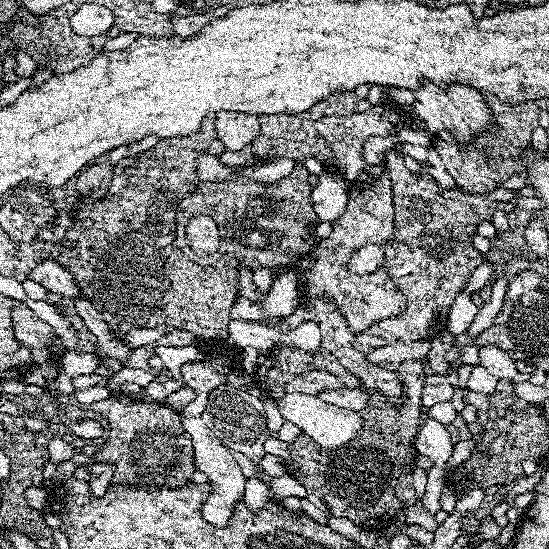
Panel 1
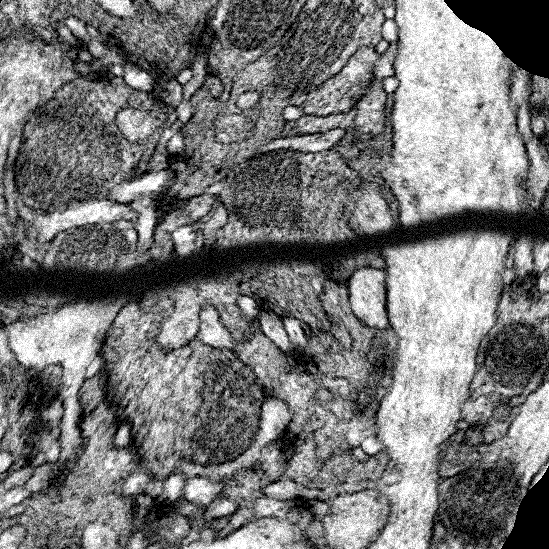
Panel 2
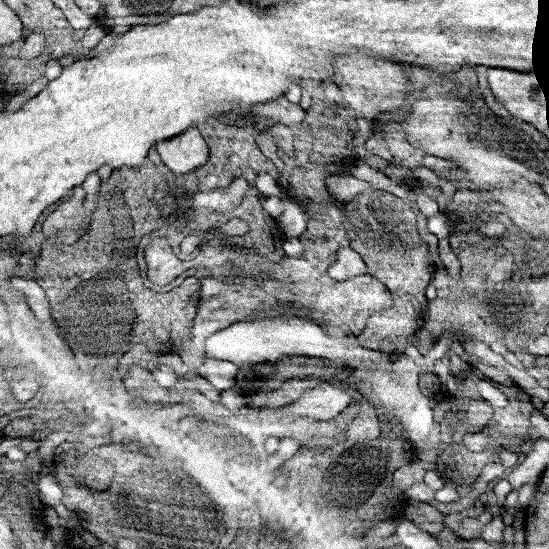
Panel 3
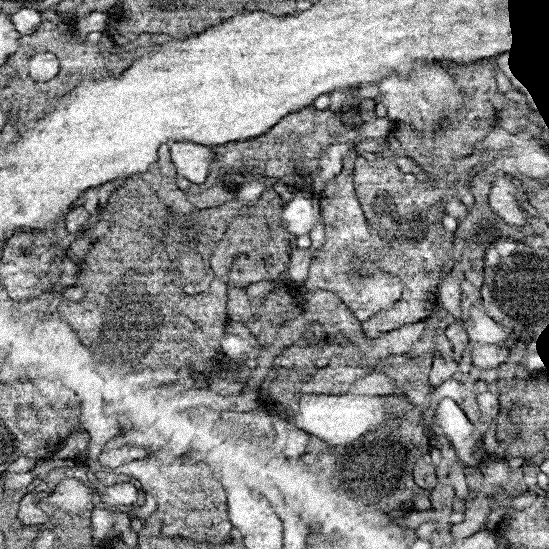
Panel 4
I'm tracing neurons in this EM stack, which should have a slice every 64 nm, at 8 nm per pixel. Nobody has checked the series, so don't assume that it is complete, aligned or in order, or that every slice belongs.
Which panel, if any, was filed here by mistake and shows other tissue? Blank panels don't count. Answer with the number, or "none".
none

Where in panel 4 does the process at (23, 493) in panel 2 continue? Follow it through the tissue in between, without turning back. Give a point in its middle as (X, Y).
(484, 330)

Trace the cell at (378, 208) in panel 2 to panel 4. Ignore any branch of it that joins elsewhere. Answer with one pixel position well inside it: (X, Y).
(80, 222)

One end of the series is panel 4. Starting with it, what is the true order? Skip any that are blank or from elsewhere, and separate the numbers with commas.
4, 1, 3, 2

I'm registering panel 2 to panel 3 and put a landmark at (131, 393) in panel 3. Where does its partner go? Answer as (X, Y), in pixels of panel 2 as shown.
(184, 200)

